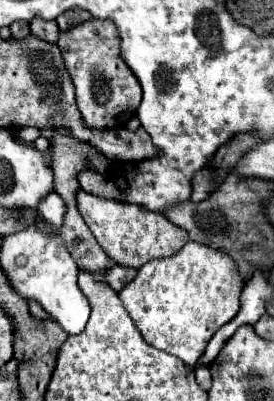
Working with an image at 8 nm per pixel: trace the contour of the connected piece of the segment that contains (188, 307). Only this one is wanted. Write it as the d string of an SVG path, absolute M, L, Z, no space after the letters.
M187 242L175 256L143 264L135 280L119 292L119 298L151 346L195 366L213 334L239 312L241 290L243 280L227 254L199 242Z

